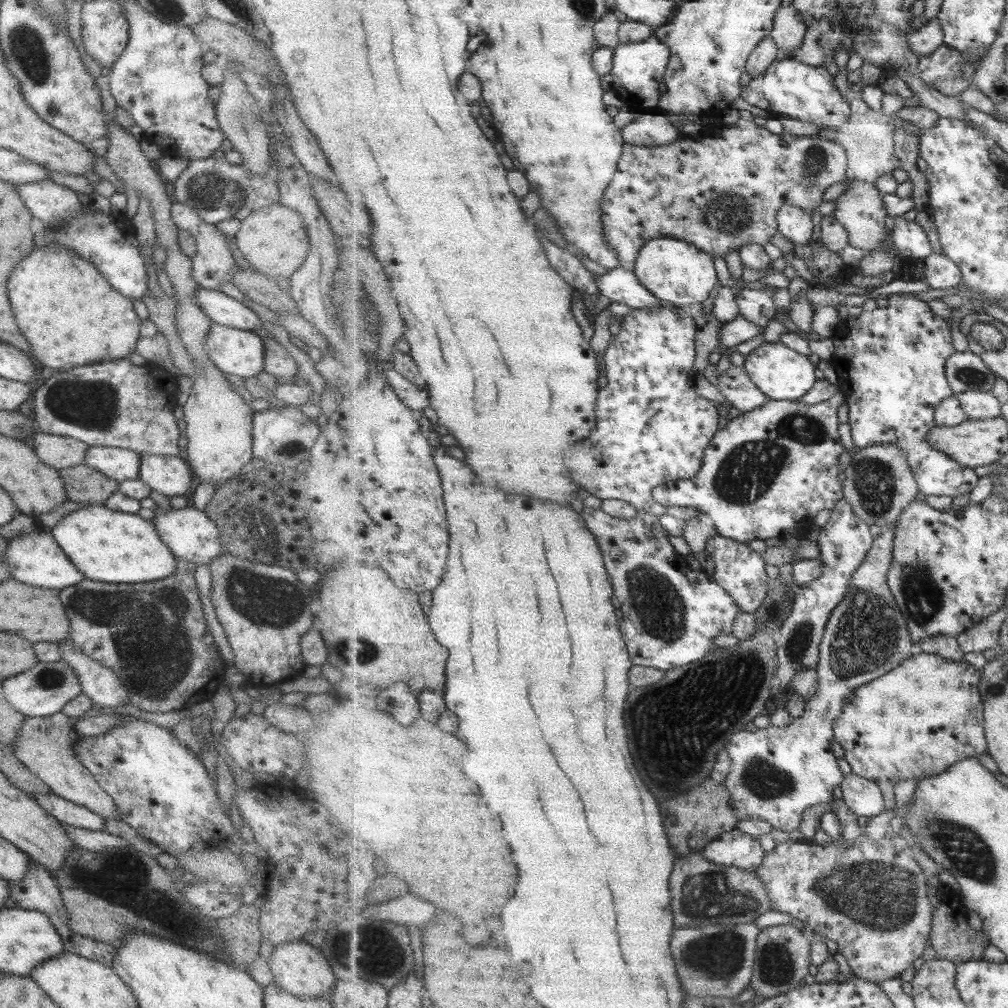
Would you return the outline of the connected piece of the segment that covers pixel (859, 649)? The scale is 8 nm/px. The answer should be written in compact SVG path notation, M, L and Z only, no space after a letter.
M895 528L882 530L881 536L874 539L874 546L869 550L865 562L853 574L847 596L833 610L824 639L820 644L818 691L809 702L805 703L805 713L785 728L769 724L754 732L746 729L739 731L726 746L725 749L731 757L731 772L727 775L725 785L732 793L732 805L736 809L739 822L760 818L769 822L774 828L795 832L800 830L808 808L833 802L835 788L841 786L846 777L843 770L839 768L837 756L831 750L831 742L835 737L835 719L844 711L844 704L848 702L849 697L852 697L856 688L895 670L918 651L904 613L901 612L888 584L893 550L895 550Z

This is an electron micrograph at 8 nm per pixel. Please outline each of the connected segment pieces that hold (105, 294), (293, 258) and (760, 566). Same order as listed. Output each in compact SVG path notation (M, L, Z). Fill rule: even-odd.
M56 242L33 250L11 270L7 280L7 294L13 316L17 320L17 328L29 342L29 354L39 360L40 366L47 366L51 370L69 370L83 364L127 359L140 337L140 319L134 312L132 300L111 288L105 277L90 262Z
M278 202L261 207L244 219L234 235L237 248L249 262L251 268L265 277L288 278L288 276L303 262L307 254L307 236L305 228L297 211L291 210Z
M720 535L707 540L706 552L714 561L717 583L736 600L743 612L755 614L769 591L770 579L765 572L764 556L751 550L747 543L739 543Z

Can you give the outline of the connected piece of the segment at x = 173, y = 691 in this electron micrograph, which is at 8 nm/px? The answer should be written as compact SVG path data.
M183 563L178 565L177 570L173 571L171 576L161 578L161 580L153 580L150 582L141 582L137 584L101 584L101 582L93 581L87 578L82 578L81 582L73 584L67 588L57 590L57 598L65 611L65 616L68 617L69 630L68 638L79 648L85 656L91 660L95 660L98 664L110 668L121 681L121 684L126 688L128 698L128 710L145 712L169 712L175 710L183 710L193 703L198 703L203 699L209 699L214 690L219 684L224 684L224 671L227 667L224 660L218 653L218 648L213 642L213 637L209 632L209 628L203 619L201 612L201 601L199 601L199 592L194 582L194 575Z

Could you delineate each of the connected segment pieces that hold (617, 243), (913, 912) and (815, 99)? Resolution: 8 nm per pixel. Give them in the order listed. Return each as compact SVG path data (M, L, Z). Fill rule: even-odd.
M740 119L734 125L719 125L713 136L698 140L685 136L663 146L626 144L616 176L605 191L604 235L618 252L620 266L633 271L645 243L661 237L688 241L711 256L723 258L746 244L769 242L779 231L777 215L787 203L808 212L817 210L829 186L847 181L847 167L848 152L836 140L818 135L773 134L754 121Z
M862 834L862 837L854 844L848 844L843 836L832 840L828 845L817 845L808 841L795 841L788 839L784 843L775 845L774 849L766 853L764 863L756 870L756 874L763 881L764 887L768 890L768 897L772 908L785 914L794 916L795 919L802 921L807 930L833 940L838 944L837 952L847 960L853 974L865 980L873 981L878 985L884 980L898 978L917 960L924 955L925 949L929 946L930 936L932 935L932 922L934 919L934 906L932 900L928 897L929 886L927 879L929 876L921 870L921 865L913 857L911 850L899 851L893 846L890 838L883 840L871 840Z
M796 58L777 60L763 76L752 78L744 87L742 99L770 115L815 124L819 129L844 127L852 116L852 106L842 90L835 86L835 76L824 67L802 64Z

